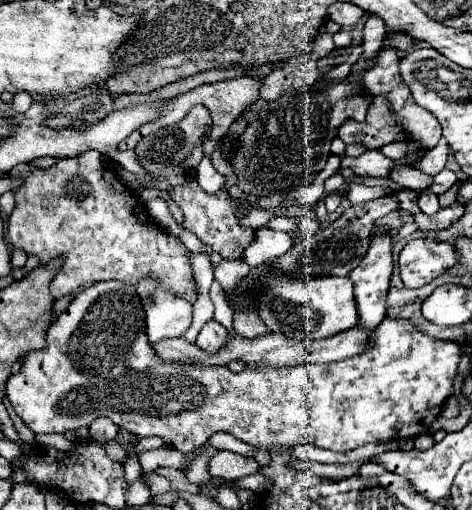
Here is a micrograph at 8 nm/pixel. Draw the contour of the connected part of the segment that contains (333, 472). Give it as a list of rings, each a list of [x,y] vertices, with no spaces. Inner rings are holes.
[[[357,461],[356,463],[349,463],[348,465],[333,465],[333,464],[322,464],[322,477],[328,479],[332,478],[346,478],[358,473],[361,462]]]

